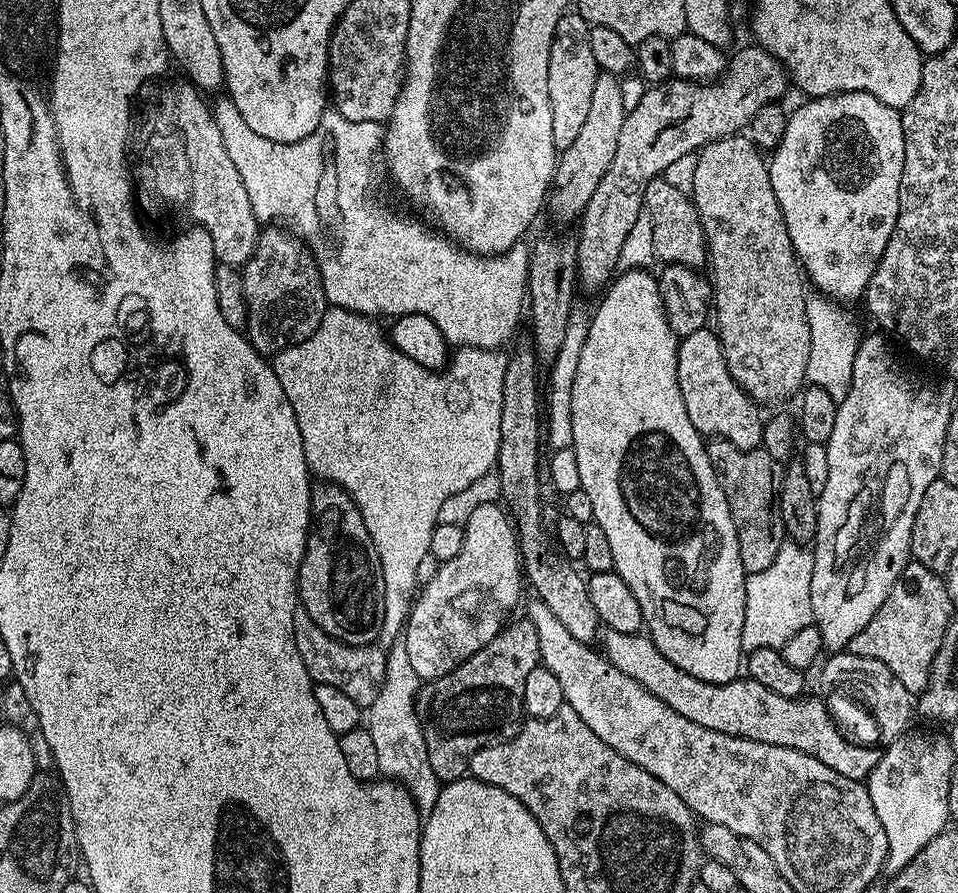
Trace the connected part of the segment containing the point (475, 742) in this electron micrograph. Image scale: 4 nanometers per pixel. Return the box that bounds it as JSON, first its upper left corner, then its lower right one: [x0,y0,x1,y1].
[416,618,541,782]

